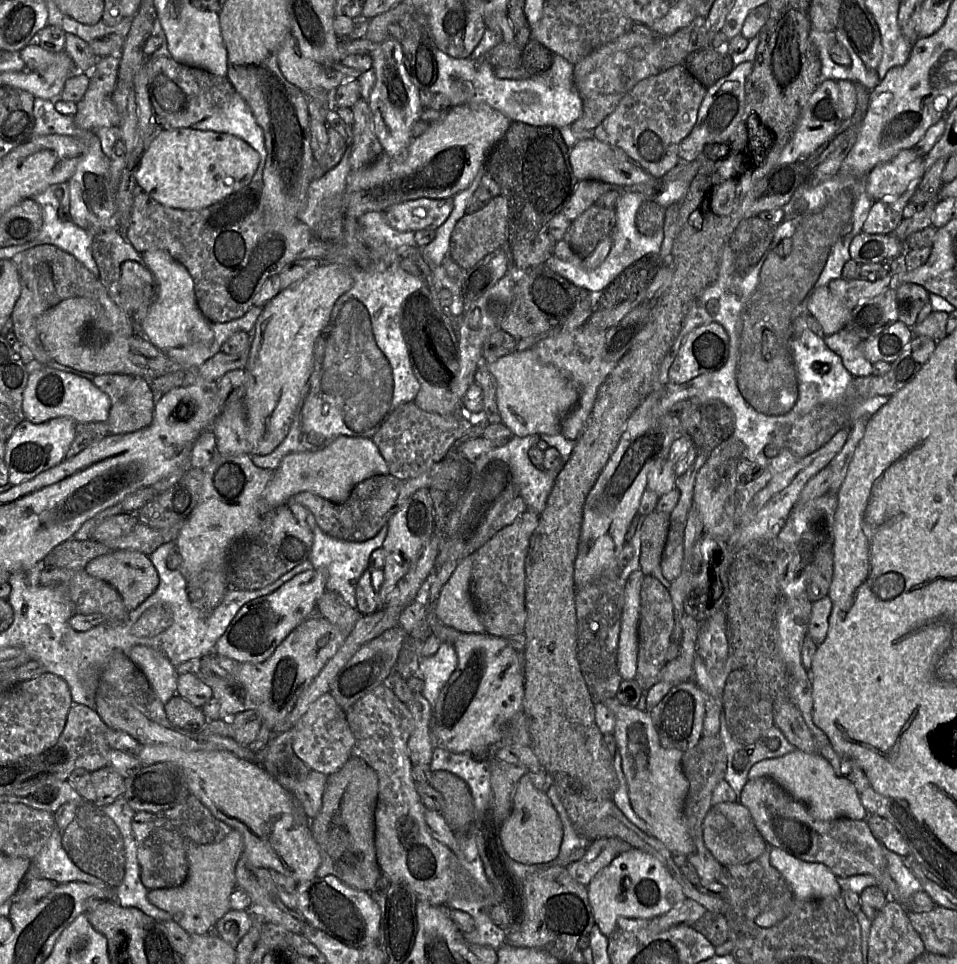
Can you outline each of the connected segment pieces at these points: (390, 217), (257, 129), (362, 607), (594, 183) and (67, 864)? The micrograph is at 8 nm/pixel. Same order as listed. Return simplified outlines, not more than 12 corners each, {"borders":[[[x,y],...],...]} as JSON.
{"borders":[[[453,197],[394,204],[385,214],[399,231],[435,230]],[[240,94],[195,130],[235,135],[260,156],[249,186],[262,191],[267,151],[262,128]],[[369,568],[356,582],[356,609],[370,615],[377,609],[382,569]],[[580,180],[561,213],[573,221],[601,195],[618,188]],[[56,828],[31,860],[41,878],[59,884],[107,884],[70,859]]]}

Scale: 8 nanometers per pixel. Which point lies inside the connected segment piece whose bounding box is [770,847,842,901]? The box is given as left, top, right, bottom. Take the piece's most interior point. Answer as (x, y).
(807, 880)

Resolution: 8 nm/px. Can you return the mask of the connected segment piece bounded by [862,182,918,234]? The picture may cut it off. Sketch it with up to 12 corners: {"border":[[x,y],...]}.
{"border":[[918,182],[897,196],[874,201],[862,226],[867,234],[892,234]]}

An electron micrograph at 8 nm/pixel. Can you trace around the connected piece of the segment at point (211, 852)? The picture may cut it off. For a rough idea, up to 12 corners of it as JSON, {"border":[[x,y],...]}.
{"border":[[243,839],[190,846],[186,880],[148,900],[189,934],[231,910]]}

